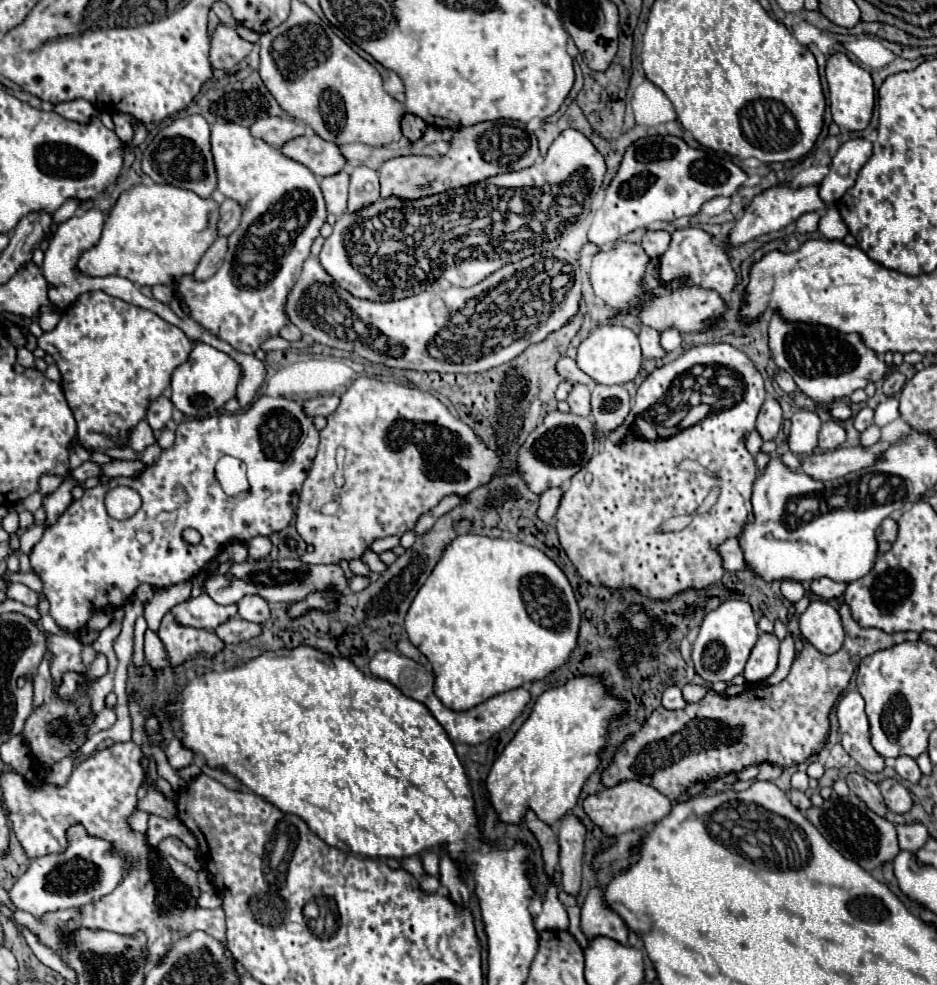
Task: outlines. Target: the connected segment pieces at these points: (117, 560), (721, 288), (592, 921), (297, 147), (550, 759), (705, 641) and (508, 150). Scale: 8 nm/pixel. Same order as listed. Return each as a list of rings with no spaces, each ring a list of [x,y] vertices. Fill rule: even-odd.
[[[260,396],[248,408],[242,408],[234,414],[192,418],[192,420],[180,422],[176,428],[176,444],[168,450],[162,450],[160,458],[154,464],[146,466],[140,476],[114,478],[108,484],[98,484],[96,488],[84,490],[84,496],[80,500],[74,500],[66,508],[66,512],[58,518],[58,522],[46,528],[42,540],[32,548],[30,564],[32,564],[32,570],[44,582],[44,596],[50,602],[50,616],[58,622],[60,628],[76,634],[86,626],[94,610],[124,606],[142,582],[148,582],[150,586],[156,586],[156,588],[166,588],[178,582],[192,580],[196,576],[194,572],[204,570],[208,562],[216,558],[216,554],[220,552],[220,546],[226,544],[228,540],[248,542],[258,534],[270,536],[278,530],[284,530],[294,518],[302,482],[308,476],[308,470],[316,456],[318,436],[320,432],[314,426],[314,418],[304,414],[302,402],[296,402],[292,398],[282,398],[282,396],[278,398]],[[224,454],[240,458],[248,466],[248,482],[250,482],[248,492],[242,492],[238,496],[224,494],[214,472],[216,462]],[[114,486],[130,486],[142,498],[140,510],[128,520],[114,520],[108,516],[104,508],[104,494],[108,492],[108,488],[114,488]],[[184,528],[198,530],[202,536],[202,542],[198,546],[186,546],[186,542],[182,540]],[[136,532],[150,532],[152,540],[138,542]]]
[[[682,228],[672,234],[672,242],[664,256],[660,256],[660,278],[662,282],[670,282],[672,278],[680,278],[686,286],[698,284],[702,288],[716,290],[718,294],[728,294],[736,286],[736,272],[732,270],[728,256],[720,250],[712,236],[700,228]]]
[[[600,888],[590,890],[590,894],[586,896],[586,902],[582,906],[582,932],[588,940],[594,940],[598,936],[612,938],[620,944],[626,944],[628,940],[628,928],[624,926],[622,918],[604,904]]]
[[[300,136],[282,146],[282,152],[308,166],[316,176],[334,176],[346,168],[346,158],[340,146],[322,140],[320,136]]]
[[[588,676],[574,678],[564,686],[546,690],[536,700],[530,718],[522,724],[522,728],[516,732],[512,742],[498,756],[486,778],[490,804],[496,810],[498,820],[506,824],[522,824],[526,820],[528,810],[532,810],[548,826],[562,820],[568,814],[568,810],[576,806],[576,800],[580,796],[586,778],[598,766],[598,752],[606,744],[608,722],[618,718],[618,714],[622,714],[624,710],[626,710],[626,702],[608,696],[606,688],[600,684],[600,678],[588,678]]]
[[[726,600],[722,602],[716,610],[708,612],[702,626],[700,634],[692,646],[692,660],[696,666],[696,672],[708,682],[730,682],[734,676],[742,674],[748,656],[758,640],[758,620],[752,612],[752,606],[744,600]]]
[[[516,120],[480,122],[476,126],[460,128],[450,142],[448,154],[440,158],[400,156],[384,162],[380,168],[382,198],[396,196],[400,200],[418,200],[424,196],[442,194],[460,186],[482,182],[496,174],[528,168],[536,162],[538,154],[540,154],[538,140],[532,132],[526,130],[522,122]]]

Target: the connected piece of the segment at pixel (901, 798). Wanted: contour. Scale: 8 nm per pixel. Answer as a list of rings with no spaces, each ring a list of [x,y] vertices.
[[[882,780],[882,782],[878,782],[878,788],[884,796],[888,810],[892,810],[896,814],[906,814],[910,810],[912,798],[910,798],[910,792],[906,790],[906,786],[902,786],[896,780]]]

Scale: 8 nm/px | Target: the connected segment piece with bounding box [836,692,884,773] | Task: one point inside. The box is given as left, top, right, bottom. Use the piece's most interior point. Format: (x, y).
(853, 723)

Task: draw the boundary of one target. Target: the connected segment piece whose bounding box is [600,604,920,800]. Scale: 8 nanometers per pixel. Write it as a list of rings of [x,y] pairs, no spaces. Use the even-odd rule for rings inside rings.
[[[846,604],[840,606],[840,614],[842,614],[844,632],[846,632],[844,646],[836,654],[826,656],[826,654],[820,654],[818,650],[814,650],[814,646],[810,646],[808,642],[804,642],[804,650],[794,658],[790,674],[780,684],[756,688],[754,694],[752,694],[752,688],[748,688],[740,696],[732,696],[732,698],[730,696],[724,698],[718,692],[710,690],[700,702],[688,704],[682,710],[668,710],[664,706],[656,708],[652,712],[652,716],[644,722],[644,726],[638,732],[634,732],[632,736],[628,736],[622,746],[616,748],[608,768],[604,768],[600,774],[602,784],[606,788],[610,788],[610,786],[618,784],[620,780],[640,780],[644,784],[654,786],[666,798],[678,800],[682,796],[682,792],[688,788],[688,784],[716,780],[716,778],[722,778],[724,774],[740,772],[742,768],[752,766],[752,764],[770,762],[770,764],[786,768],[786,766],[802,764],[808,758],[816,756],[828,740],[828,732],[830,732],[828,714],[830,714],[834,702],[838,700],[838,696],[850,684],[850,678],[854,674],[856,666],[860,664],[860,660],[878,650],[890,648],[894,644],[920,638],[918,632],[886,634],[876,628],[860,628],[858,622],[850,616],[850,610]]]

